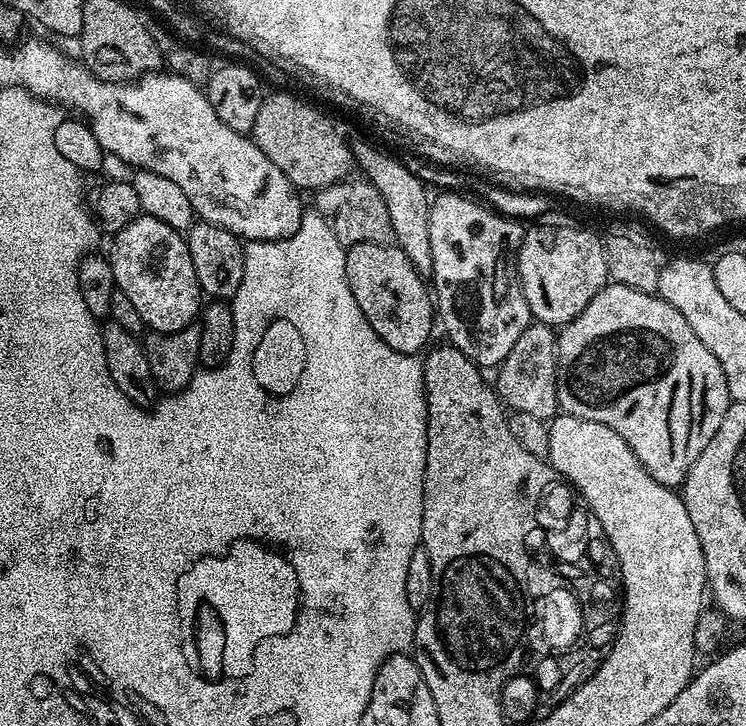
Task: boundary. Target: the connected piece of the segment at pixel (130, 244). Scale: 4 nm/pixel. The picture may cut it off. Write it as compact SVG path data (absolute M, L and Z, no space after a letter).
M143 214L136 217L136 219L129 222L121 232L115 233L114 239L116 240L112 244L112 253L110 253L110 259L112 262L112 273L116 279L116 287L119 295L125 296L128 299L128 304L134 311L140 315L140 320L144 324L149 324L147 327L154 332L177 332L182 330L187 324L193 323L197 319L198 313L202 308L202 293L199 286L198 278L195 276L194 263L190 258L190 250L188 249L188 241L178 230L174 230L170 226L166 226L166 222L158 222L158 218L153 216L145 216Z

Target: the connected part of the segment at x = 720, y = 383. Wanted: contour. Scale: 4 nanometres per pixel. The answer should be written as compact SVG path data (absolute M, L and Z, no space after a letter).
M609 282L604 285L601 292L594 294L590 306L586 306L586 310L582 310L582 314L578 314L578 318L574 318L559 329L556 342L556 402L567 415L602 422L613 428L626 442L626 446L630 446L630 450L634 450L638 462L642 462L642 466L659 484L665 484L666 487L675 489L677 486L683 485L698 454L702 454L702 450L706 450L706 446L710 446L710 438L714 438L714 434L718 434L718 426L722 426L722 418L726 418L730 397L726 374L722 370L718 358L714 358L714 354L710 354L710 350L706 350L706 346L702 346L698 334L694 334L694 330L690 330L690 322L686 322L686 318L682 318L682 314L678 314L678 310L674 310L674 306L670 306L670 302L666 302L658 294L643 292L625 284Z

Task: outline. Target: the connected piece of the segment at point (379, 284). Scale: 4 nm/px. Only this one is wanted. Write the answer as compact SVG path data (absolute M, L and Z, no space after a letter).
M392 242L351 245L346 251L346 278L350 290L354 294L354 302L358 302L366 322L370 322L370 326L374 326L374 334L378 334L378 338L382 338L382 342L386 342L386 346L390 346L395 352L409 354L420 354L425 351L424 343L432 336L434 300L430 295L430 288L425 277L416 271L410 258L406 258L406 254L401 248L396 247Z

